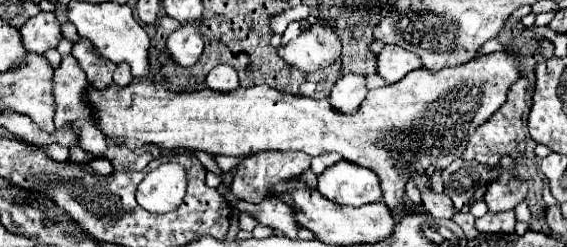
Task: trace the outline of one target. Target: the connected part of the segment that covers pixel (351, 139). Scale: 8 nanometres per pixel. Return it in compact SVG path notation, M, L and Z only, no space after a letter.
M489 53L489 55L481 55L481 57L475 57L471 59L469 63L461 65L461 67L455 67L455 69L445 69L445 71L437 71L437 73L431 73L431 71L425 71L423 67L405 75L405 79L393 83L393 85L385 85L385 87L379 87L379 89L373 89L367 93L365 101L361 103L359 111L355 115L339 115L327 99L309 99L309 97L297 97L297 95L287 95L287 93L281 93L269 85L255 85L255 87L237 87L235 91L229 91L229 93L217 93L217 91L211 91L211 89L199 89L199 91L187 91L187 93L177 93L177 91L169 91L165 89L163 85L151 81L151 79L133 79L127 87L119 87L115 83L111 83L107 89L99 91L95 87L89 89L89 103L95 107L95 115L99 119L99 127L101 131L115 139L115 143L119 145L125 145L129 149L137 149L137 147L143 147L147 143L153 143L157 147L163 147L163 149L177 149L177 147L183 147L183 149L199 149L199 151L205 151L205 153L211 153L211 155L231 155L231 157L247 157L247 155L253 155L253 153L259 153L259 151L303 151L311 157L317 157L317 155L323 155L323 153L339 153L343 159L351 161L351 163L359 163L363 167L371 167L371 171L377 171L379 179L381 179L381 187L383 187L383 201L389 209L395 209L395 207L403 207L405 205L405 183L407 183L407 173L403 169L407 167L415 167L415 169L427 169L429 163L433 163L435 167L447 167L451 165L457 157L461 157L465 145L467 145L467 139L473 135L473 131L481 125L481 123L487 123L489 117L501 109L501 105L505 103L507 99L507 93L509 89L513 87L513 83L521 77L523 73L523 67L521 67L521 61L523 61L523 55L519 53Z

